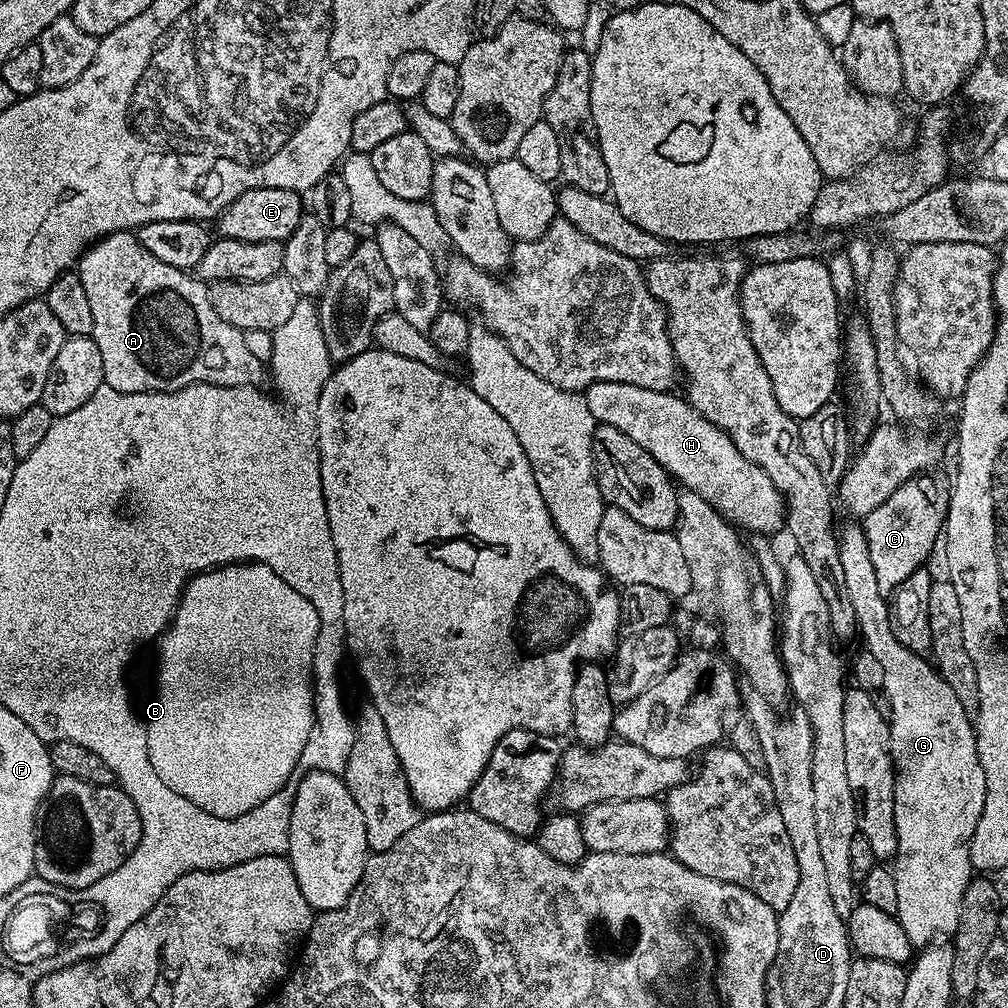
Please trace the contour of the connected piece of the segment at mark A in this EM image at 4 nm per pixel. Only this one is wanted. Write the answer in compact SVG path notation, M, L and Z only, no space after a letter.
M135 231L115 232L97 240L80 257L78 275L82 287L86 290L86 298L90 301L90 315L94 317L94 330L91 338L102 354L104 383L109 384L114 390L119 392L177 392L191 384L213 384L223 388L247 388L249 386L260 386L260 383L266 380L266 364L250 354L245 345L243 332L234 326L230 326L228 322L222 322L222 318L218 318L218 314L215 313L214 306L210 306L208 284L193 275L191 271L166 266L166 262L154 258L154 254L150 254L150 250L146 250L146 246L142 246L139 235Z

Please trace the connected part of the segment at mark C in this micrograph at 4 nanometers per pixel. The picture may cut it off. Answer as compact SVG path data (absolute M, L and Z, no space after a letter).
M917 474L907 480L882 506L863 517L862 527L870 546L870 562L874 562L874 574L878 574L878 590L886 594L896 591L896 587L914 570L925 567L932 547L937 547L942 536L944 521L948 518L950 499L949 481L942 477Z

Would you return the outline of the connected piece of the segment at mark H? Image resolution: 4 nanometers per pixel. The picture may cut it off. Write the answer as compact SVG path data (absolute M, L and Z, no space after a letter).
M608 382L594 383L584 392L587 405L597 423L614 425L616 429L622 430L628 438L646 449L675 481L687 491L706 498L726 520L741 529L748 528L760 534L779 533L785 527L787 519L787 503L783 493L777 490L764 470L741 454L740 448L720 427L706 419L685 397L674 395L676 394L672 392L646 390L645 387L629 383Z

